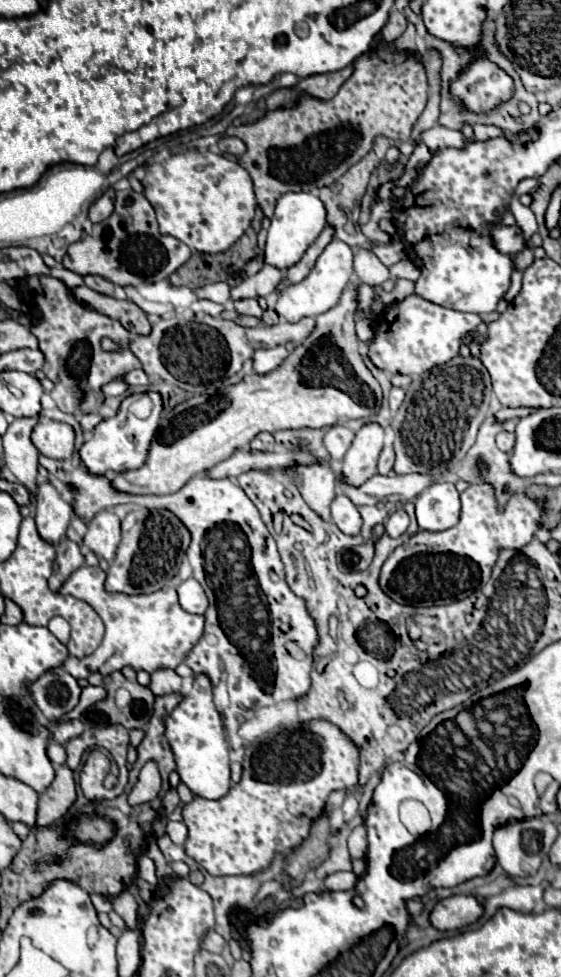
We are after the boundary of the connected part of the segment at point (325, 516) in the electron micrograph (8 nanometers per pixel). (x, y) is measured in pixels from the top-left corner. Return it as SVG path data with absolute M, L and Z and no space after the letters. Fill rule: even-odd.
M328 462L316 466L300 466L292 474L304 502L326 522L330 522L330 504L336 498L336 476Z

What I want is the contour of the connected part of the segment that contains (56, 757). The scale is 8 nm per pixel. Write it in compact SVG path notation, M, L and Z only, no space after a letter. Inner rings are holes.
M48 740L46 754L48 754L48 758L52 760L54 766L62 766L66 762L66 750L62 746L58 746L54 740Z

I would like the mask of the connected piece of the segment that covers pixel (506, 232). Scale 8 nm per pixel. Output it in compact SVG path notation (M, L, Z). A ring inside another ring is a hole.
M516 226L510 228L494 228L490 230L490 240L494 242L496 250L506 254L506 256L514 256L524 248L524 238L522 232Z

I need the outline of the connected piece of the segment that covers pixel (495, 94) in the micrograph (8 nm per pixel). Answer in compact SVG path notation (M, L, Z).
M480 56L480 60L474 60L468 68L464 68L456 80L450 82L450 94L462 102L466 106L468 112L474 114L488 114L492 110L496 110L500 104L504 104L506 100L512 98L514 94L514 80L494 62L486 60L484 56Z

